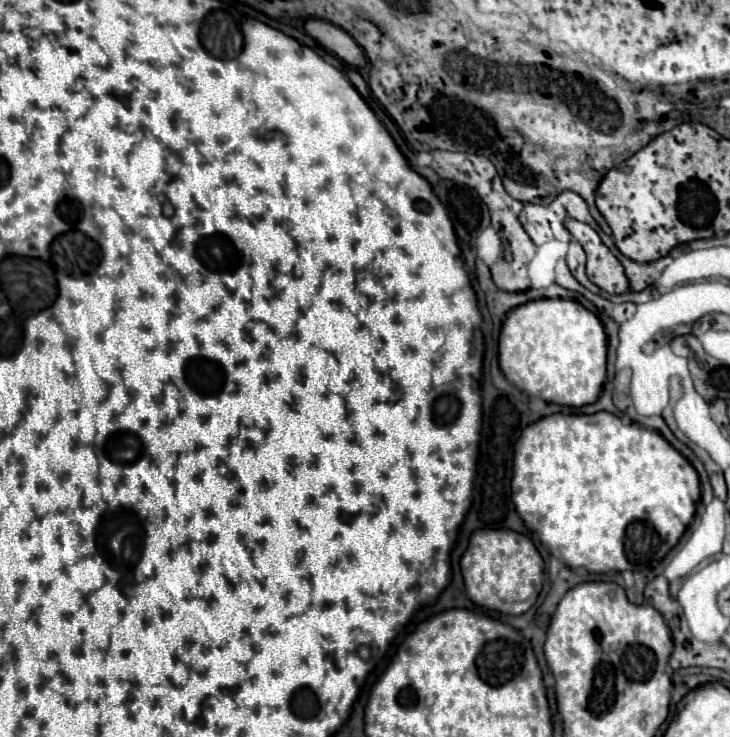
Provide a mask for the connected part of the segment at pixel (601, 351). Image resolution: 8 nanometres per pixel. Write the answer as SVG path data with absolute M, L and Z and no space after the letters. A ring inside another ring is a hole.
M536 299L514 307L500 329L498 363L504 377L530 397L582 407L594 403L606 379L606 333L600 319L572 299Z

